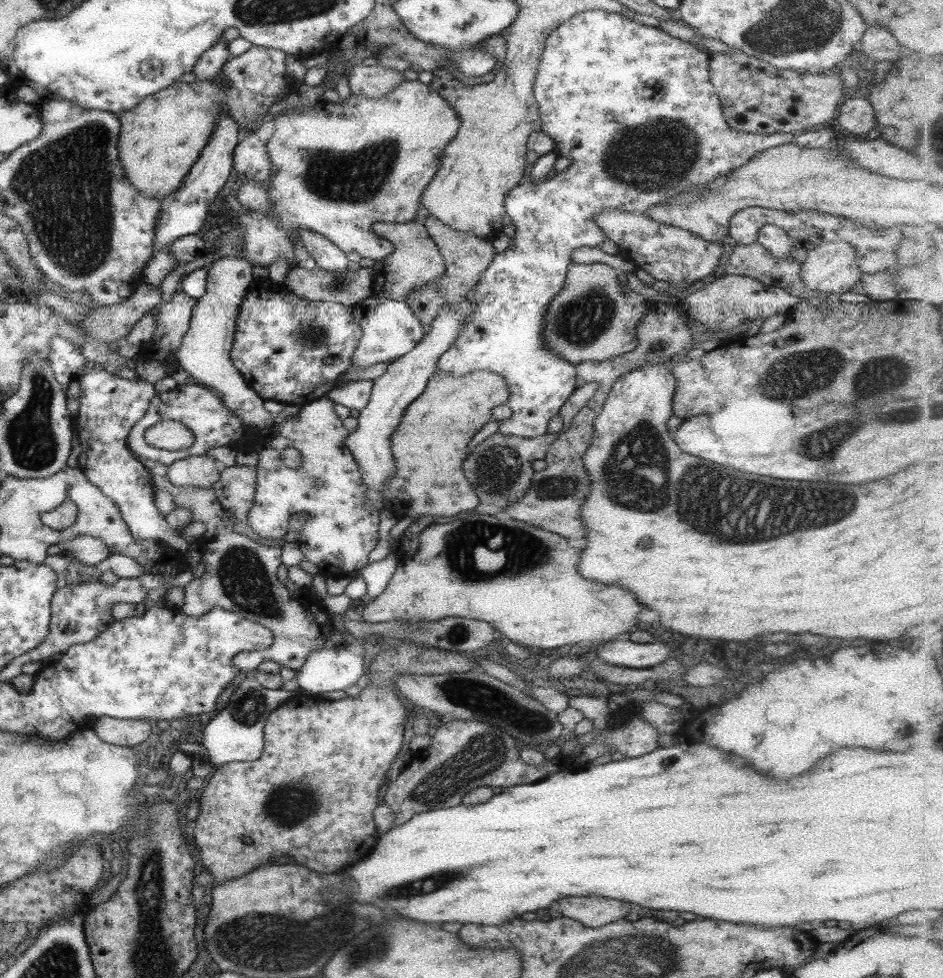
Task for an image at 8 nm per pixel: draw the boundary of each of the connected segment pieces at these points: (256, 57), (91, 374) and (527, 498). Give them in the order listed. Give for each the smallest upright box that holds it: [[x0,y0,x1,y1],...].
[[117,47,297,199],[77,369,189,554],[503,406,598,539]]

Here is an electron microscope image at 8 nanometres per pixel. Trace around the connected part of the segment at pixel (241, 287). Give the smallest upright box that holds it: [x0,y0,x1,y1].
[174,256,274,429]

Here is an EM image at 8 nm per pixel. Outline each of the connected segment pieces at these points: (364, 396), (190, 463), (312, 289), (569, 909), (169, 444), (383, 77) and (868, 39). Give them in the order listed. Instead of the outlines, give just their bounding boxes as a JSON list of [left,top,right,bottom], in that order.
[[325,380,372,411],[167,454,225,488],[282,267,373,307],[557,896,629,928],[144,420,193,450],[348,64,405,99],[857,25,905,62]]

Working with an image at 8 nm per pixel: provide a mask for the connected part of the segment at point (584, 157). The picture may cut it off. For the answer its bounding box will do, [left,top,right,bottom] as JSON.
[436,10,794,438]

